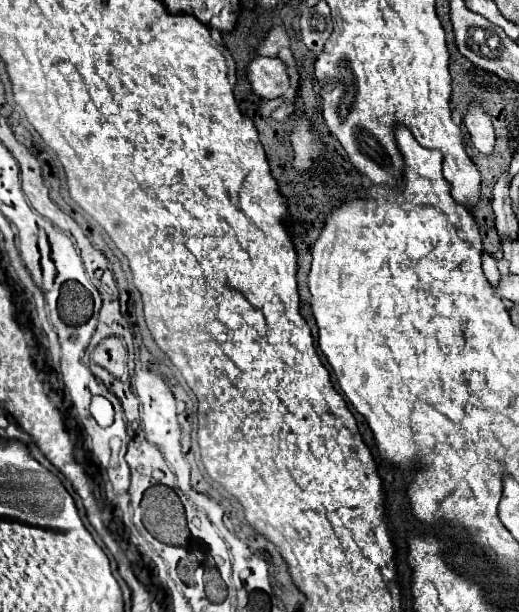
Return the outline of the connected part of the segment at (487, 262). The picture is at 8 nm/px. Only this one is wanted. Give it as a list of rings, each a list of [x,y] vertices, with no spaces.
[[[486,250],[482,252],[482,268],[484,268],[484,274],[486,274],[488,282],[490,282],[492,286],[496,286],[498,280],[500,280],[500,270],[498,270],[498,266],[496,266],[496,258],[494,258],[492,254],[488,254]]]

